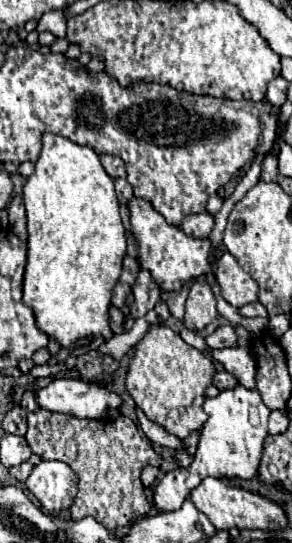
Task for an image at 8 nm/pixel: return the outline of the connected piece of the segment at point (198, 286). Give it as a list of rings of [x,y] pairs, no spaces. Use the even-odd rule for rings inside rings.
[[[204,279],[194,281],[186,299],[184,325],[192,331],[202,331],[216,317],[218,311],[216,311],[216,297],[212,293],[212,287]]]

